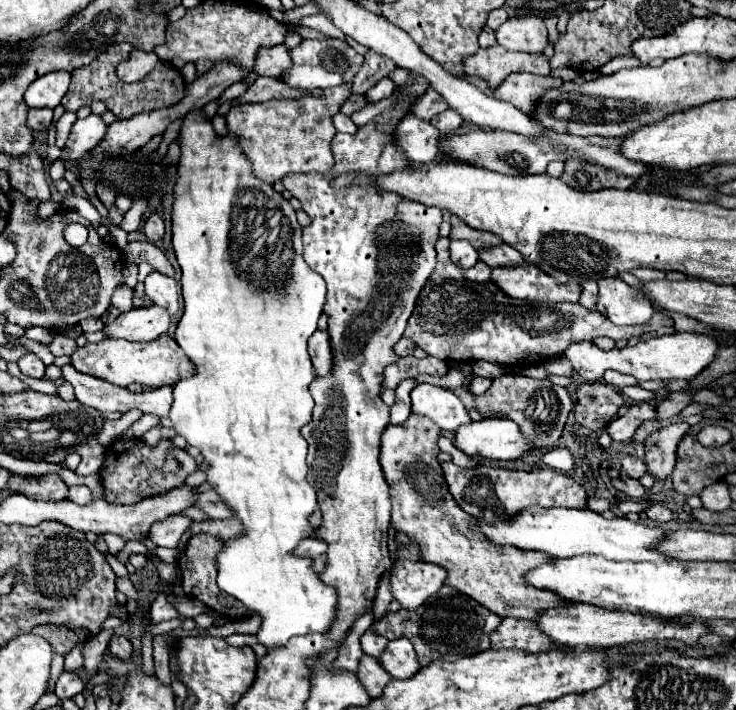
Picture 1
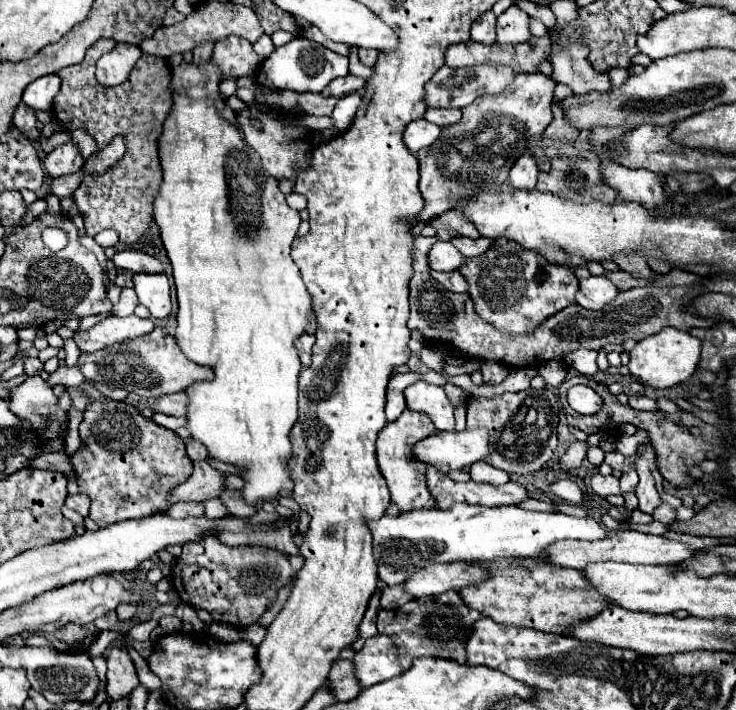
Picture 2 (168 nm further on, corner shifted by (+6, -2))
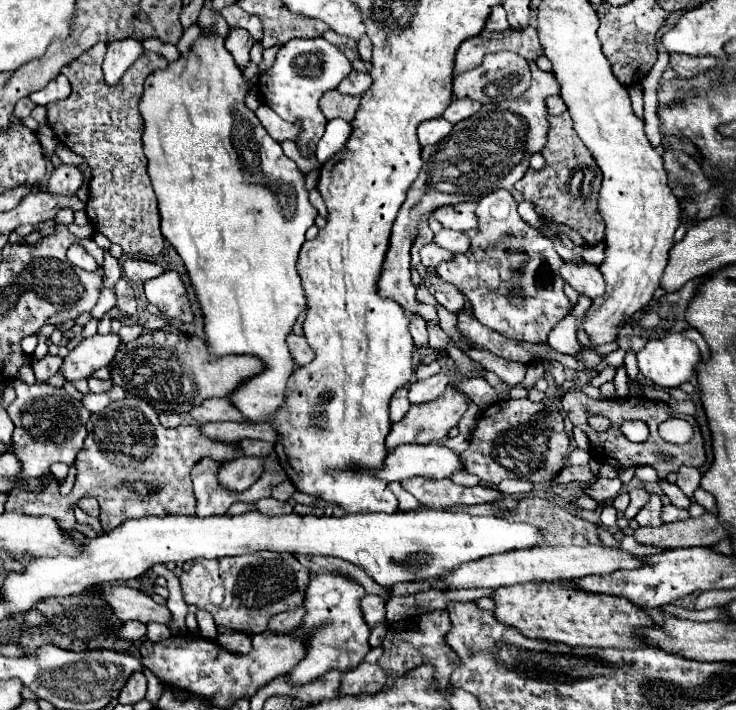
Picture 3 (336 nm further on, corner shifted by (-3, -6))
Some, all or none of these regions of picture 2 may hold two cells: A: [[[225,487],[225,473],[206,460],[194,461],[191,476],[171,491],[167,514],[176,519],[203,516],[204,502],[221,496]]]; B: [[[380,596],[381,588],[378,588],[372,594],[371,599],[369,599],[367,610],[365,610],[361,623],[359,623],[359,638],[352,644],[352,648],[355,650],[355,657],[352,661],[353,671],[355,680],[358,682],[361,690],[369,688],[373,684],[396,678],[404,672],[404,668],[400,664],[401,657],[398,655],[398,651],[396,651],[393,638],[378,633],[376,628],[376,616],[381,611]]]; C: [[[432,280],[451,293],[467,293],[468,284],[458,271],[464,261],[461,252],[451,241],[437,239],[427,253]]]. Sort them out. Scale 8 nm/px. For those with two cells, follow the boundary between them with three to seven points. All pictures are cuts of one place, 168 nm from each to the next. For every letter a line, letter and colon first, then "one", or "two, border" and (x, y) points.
A: two, border (203, 503), (200, 501), (180, 500), (170, 505)
B: two, border (377, 632), (369, 637), (355, 653)
C: two, border (430, 269), (439, 271), (457, 270)

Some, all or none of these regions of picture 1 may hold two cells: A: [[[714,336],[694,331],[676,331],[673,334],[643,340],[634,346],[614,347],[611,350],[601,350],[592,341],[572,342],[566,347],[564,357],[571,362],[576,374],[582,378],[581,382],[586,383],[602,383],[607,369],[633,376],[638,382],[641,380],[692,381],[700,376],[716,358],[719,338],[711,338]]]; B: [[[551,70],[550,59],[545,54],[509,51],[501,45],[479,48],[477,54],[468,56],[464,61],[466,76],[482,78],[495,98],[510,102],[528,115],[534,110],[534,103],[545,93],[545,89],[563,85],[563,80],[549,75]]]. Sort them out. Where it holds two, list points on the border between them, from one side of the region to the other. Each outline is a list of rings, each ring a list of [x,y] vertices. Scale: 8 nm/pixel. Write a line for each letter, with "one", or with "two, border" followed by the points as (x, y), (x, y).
A: one
B: two, border (548, 75), (540, 75), (529, 71), (513, 72), (491, 92)

